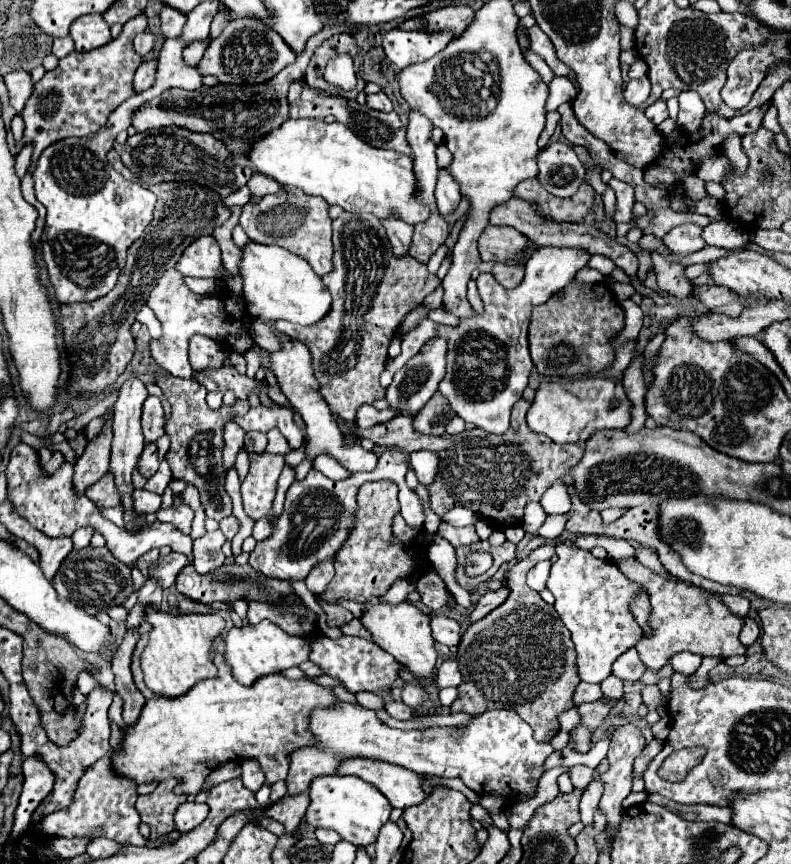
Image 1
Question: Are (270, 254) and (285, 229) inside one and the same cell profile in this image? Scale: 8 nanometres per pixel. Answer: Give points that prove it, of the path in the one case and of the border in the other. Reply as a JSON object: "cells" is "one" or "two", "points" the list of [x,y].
{"cells":"two","points":[[250,240],[255,241],[255,243],[278,245],[288,249],[291,253],[295,253],[295,255],[305,259],[313,268],[313,271],[321,277]]}

